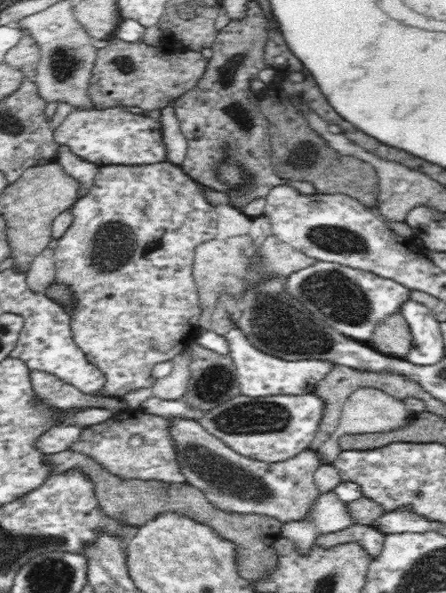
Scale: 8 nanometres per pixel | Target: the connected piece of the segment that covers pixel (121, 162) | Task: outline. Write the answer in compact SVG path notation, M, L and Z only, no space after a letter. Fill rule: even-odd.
M76 108L54 132L54 140L60 146L68 146L76 158L82 158L84 162L90 162L98 168L102 166L138 168L138 166L154 166L158 162L168 162L160 122L148 116L124 112L120 108L106 108L106 110Z

